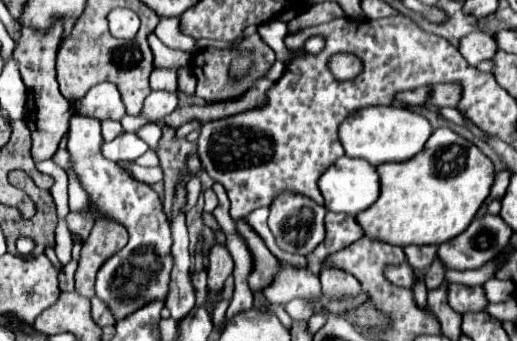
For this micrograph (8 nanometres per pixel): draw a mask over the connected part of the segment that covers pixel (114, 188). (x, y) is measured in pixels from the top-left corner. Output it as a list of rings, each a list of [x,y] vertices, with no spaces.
[[[81,115],[71,117],[69,127],[69,163],[73,173],[79,177],[83,191],[89,197],[89,207],[81,214],[88,219],[97,220],[108,217],[121,223],[128,231],[127,245],[115,253],[97,273],[95,291],[97,297],[103,299],[117,319],[137,311],[149,303],[149,299],[165,299],[165,287],[169,283],[169,271],[173,267],[171,257],[171,229],[169,219],[163,211],[163,203],[153,191],[151,185],[135,181],[129,173],[125,173],[117,163],[109,161],[101,153],[103,137],[101,125],[97,119],[85,119]]]

